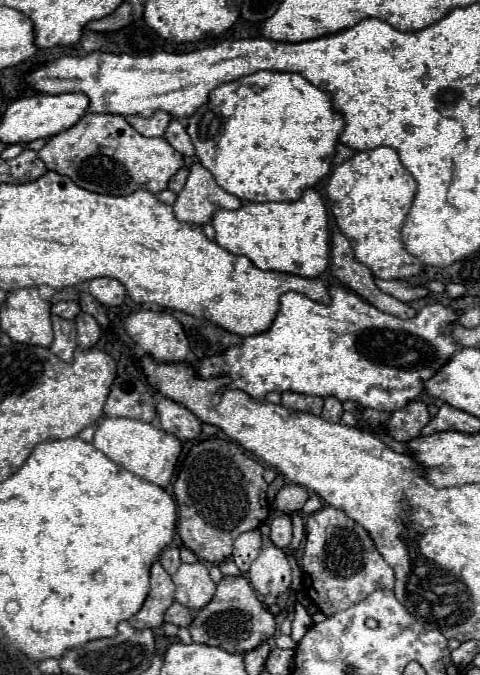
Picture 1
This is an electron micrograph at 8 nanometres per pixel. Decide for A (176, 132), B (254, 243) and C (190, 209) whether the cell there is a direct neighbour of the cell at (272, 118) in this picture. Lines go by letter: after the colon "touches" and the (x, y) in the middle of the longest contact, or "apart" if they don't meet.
A: touches (190, 140)
B: touches (279, 201)
C: touches (217, 183)

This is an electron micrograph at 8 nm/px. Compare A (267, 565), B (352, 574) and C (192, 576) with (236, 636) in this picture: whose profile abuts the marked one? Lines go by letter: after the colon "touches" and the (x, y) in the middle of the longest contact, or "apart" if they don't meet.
A: touches (253, 587)
B: apart
C: touches (209, 601)

